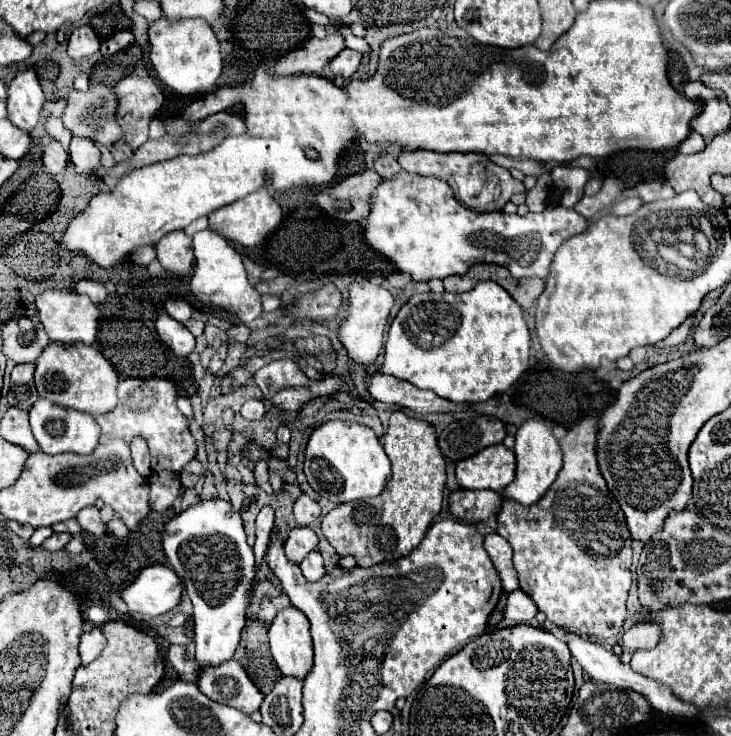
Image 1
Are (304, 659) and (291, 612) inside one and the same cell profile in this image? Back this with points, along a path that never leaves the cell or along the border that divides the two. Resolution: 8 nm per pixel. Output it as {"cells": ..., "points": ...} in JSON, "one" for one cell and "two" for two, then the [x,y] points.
{"cells":"one","points":[[292,638]]}

